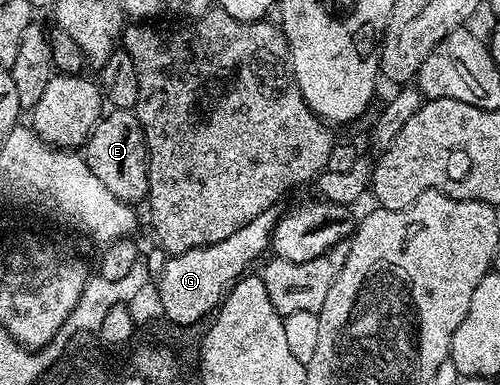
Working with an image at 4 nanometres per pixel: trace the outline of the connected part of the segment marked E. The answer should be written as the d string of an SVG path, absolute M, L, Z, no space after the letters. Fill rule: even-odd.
M111 109L103 113L98 123L94 125L94 131L86 139L84 157L92 176L98 177L122 202L138 204L148 195L148 164L146 163L146 141L144 132L140 128L140 120L134 114L133 109Z

